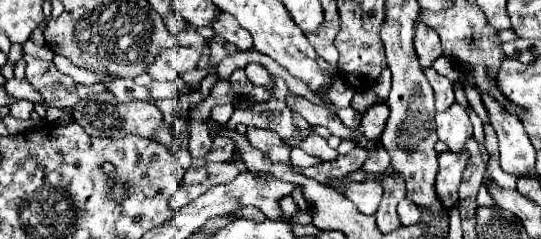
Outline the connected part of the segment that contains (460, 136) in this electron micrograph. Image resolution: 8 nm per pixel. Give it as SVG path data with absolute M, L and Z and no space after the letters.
M453 103L447 111L443 113L437 113L435 115L435 131L439 135L439 139L443 143L447 143L447 147L451 151L461 151L465 141L473 135L473 125L469 121L469 115L467 111Z

